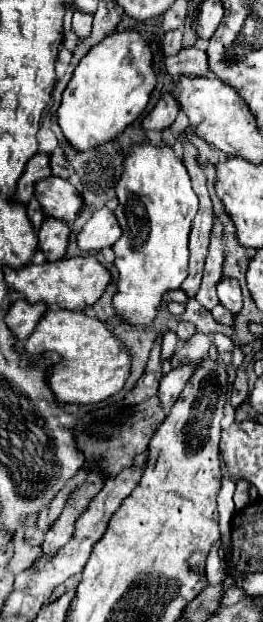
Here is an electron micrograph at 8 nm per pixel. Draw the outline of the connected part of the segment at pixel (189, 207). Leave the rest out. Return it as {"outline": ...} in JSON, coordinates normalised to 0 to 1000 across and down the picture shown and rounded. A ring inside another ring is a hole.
{"outline":[[[574,230],[498,236],[498,246],[468,262],[468,285],[452,288],[437,307],[452,320],[452,333],[437,339],[445,352],[407,333],[354,342],[293,378],[293,397],[308,404],[384,404],[399,397],[430,397],[430,426],[452,436],[430,497],[445,510],[490,523],[574,523],[620,487],[620,474],[688,465],[688,455],[711,445],[711,394],[726,359],[757,333],[749,314],[726,304],[703,265],[673,256],[658,240],[627,233],[582,236]]]}

